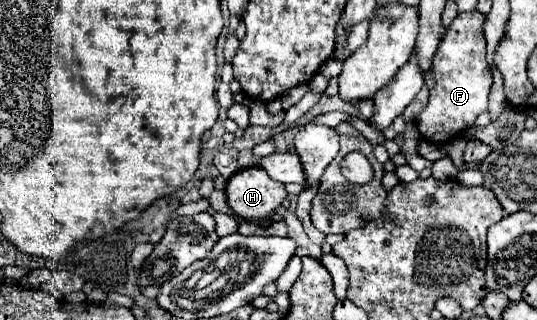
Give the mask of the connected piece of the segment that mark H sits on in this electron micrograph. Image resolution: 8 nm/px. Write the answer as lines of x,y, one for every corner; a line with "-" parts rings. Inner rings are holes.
261,167
239,169
227,181
227,203
241,219
257,219
261,225
273,221
275,209
285,201
287,191
283,183
269,179

